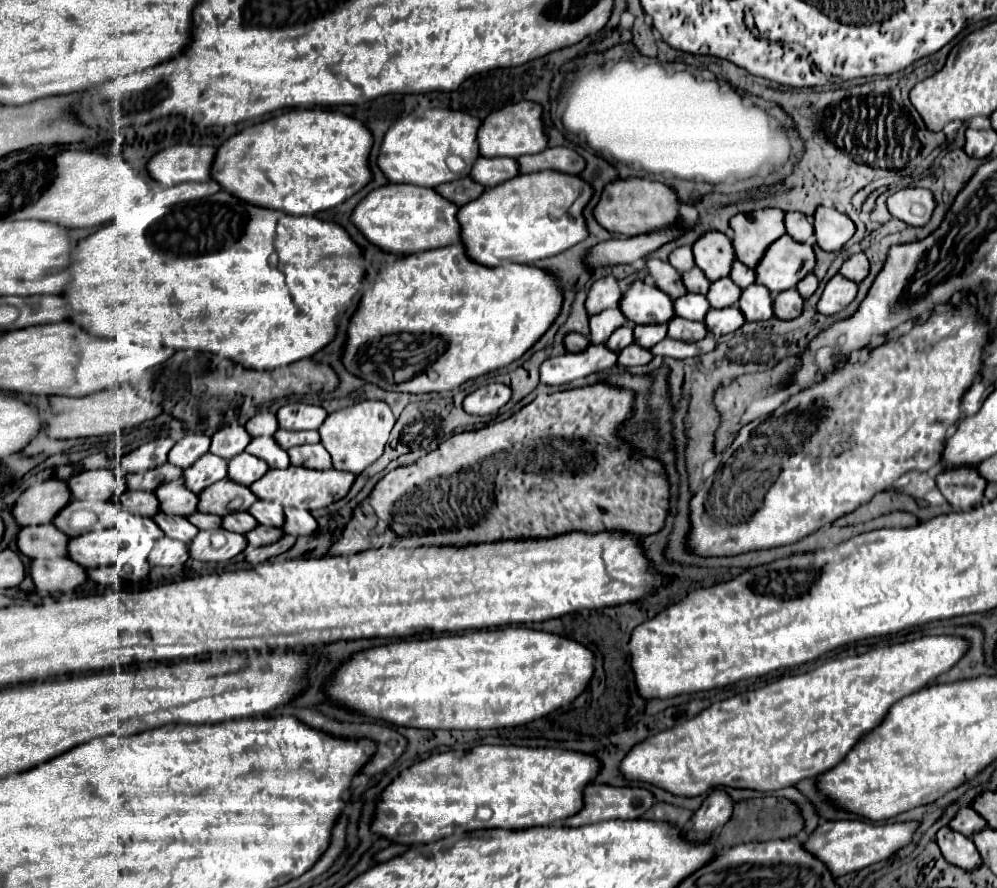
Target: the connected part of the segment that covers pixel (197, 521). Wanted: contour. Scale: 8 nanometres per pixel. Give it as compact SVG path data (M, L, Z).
M193 512L187 516L199 530L215 530L215 526L221 526L221 518L215 514L203 514L203 512Z

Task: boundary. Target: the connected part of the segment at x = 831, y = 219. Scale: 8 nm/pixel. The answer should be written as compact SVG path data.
M819 206L815 210L813 228L815 228L817 246L827 252L839 250L855 234L853 220L847 214L841 214L835 208L827 206Z

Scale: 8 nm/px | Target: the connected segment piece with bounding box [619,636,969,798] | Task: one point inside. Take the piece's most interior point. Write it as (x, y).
(765, 739)

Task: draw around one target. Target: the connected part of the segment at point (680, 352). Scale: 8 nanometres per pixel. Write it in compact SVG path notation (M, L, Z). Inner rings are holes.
M663 338L663 342L655 344L651 348L651 354L659 356L669 356L669 358L691 358L699 354L699 348L695 342L683 342L683 340L671 340Z

